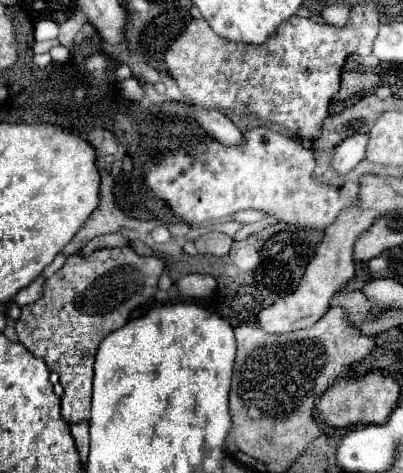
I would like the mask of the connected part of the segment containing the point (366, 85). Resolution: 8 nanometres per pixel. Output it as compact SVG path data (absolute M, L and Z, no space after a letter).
M343 72L341 74L341 90L335 94L335 102L341 102L353 94L367 92L371 88L381 86L381 78L371 72Z

